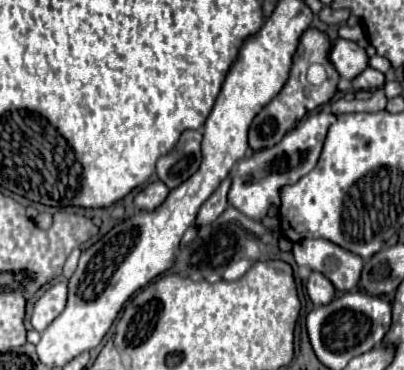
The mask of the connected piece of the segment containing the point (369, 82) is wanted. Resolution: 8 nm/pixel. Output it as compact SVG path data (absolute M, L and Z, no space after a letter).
M368 67L362 75L358 75L352 81L354 89L368 89L368 91L374 91L374 89L382 87L384 83L386 83L386 75L380 73L380 71L376 71L376 69L372 69L372 67Z

